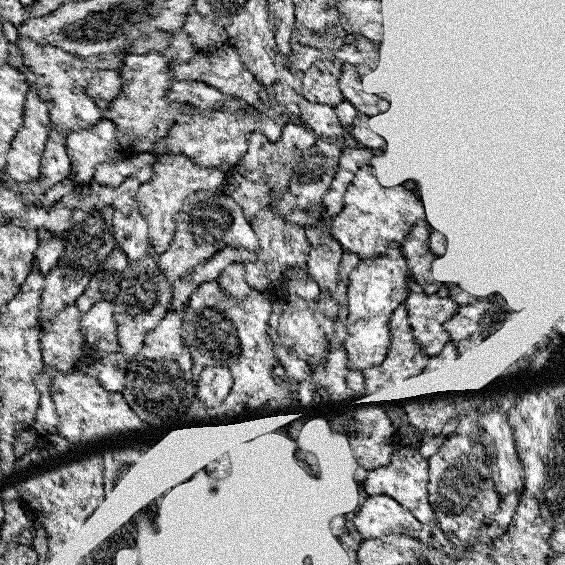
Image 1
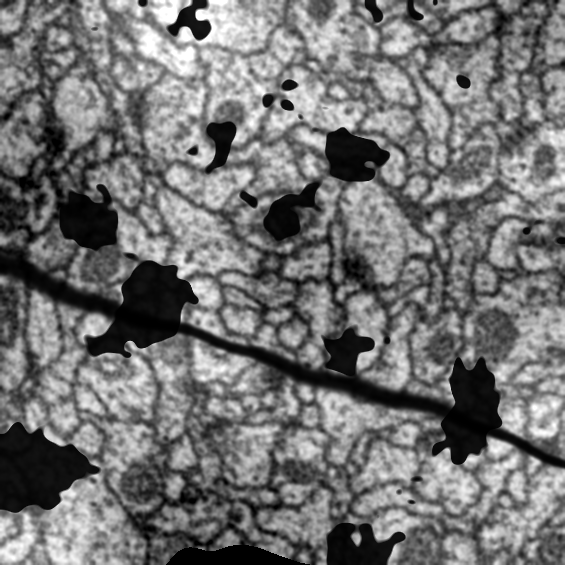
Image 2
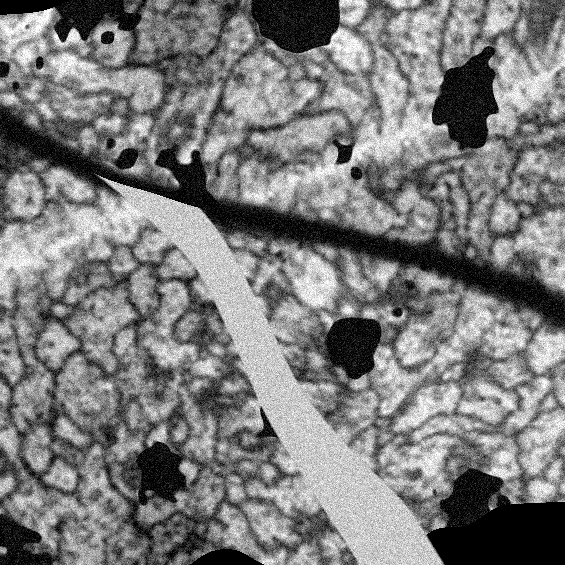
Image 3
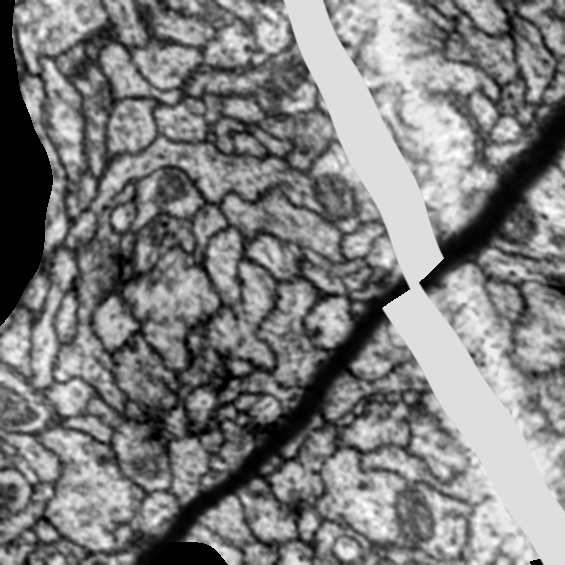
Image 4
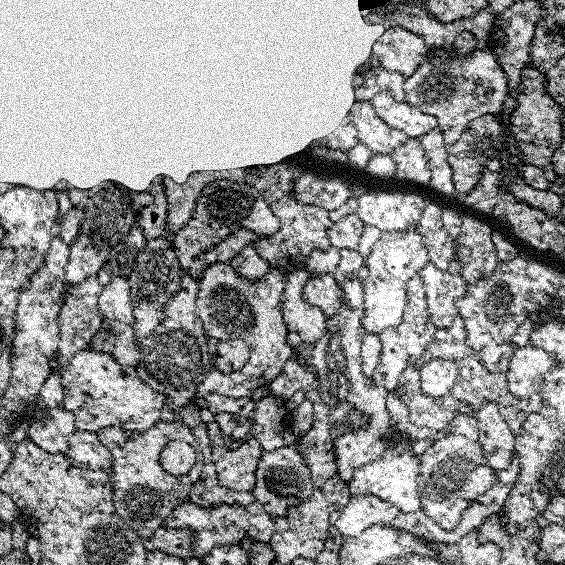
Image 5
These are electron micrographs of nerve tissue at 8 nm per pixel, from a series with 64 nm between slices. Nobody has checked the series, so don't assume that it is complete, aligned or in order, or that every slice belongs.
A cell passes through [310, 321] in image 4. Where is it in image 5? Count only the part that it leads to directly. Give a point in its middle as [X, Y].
[312, 326]

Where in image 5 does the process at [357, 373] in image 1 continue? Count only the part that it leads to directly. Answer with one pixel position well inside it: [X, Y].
[371, 346]

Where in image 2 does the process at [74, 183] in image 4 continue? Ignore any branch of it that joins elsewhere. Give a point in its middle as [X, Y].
[0, 204]

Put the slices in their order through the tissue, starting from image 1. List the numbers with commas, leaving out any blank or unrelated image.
1, 5, 2, 3, 4

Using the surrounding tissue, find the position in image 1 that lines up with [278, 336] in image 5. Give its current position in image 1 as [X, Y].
[263, 369]

